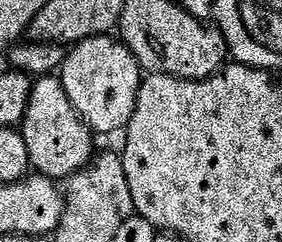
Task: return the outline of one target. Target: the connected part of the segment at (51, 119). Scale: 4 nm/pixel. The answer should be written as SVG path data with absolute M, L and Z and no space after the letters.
M44 75L32 82L29 109L25 109L21 130L25 137L25 149L29 149L32 168L38 174L56 181L69 180L90 163L97 151L91 128L83 122L77 109L73 109L63 88L62 78L55 75Z

